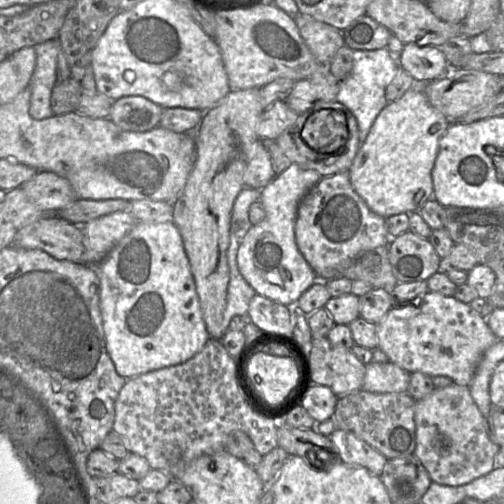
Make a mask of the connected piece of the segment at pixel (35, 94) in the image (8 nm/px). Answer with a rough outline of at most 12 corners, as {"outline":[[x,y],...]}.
{"outline":[[59,41],[33,47],[28,112],[53,116],[50,97],[57,83]]}

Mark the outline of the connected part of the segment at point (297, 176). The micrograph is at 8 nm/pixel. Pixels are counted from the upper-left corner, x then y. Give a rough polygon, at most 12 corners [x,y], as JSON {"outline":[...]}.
{"outline":[[296,162],[260,190],[237,252],[255,292],[286,306],[317,280],[297,247],[321,174]]}

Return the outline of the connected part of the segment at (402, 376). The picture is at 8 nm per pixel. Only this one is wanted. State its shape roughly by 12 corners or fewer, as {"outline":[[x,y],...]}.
{"outline":[[388,362],[366,364],[362,390],[406,392],[410,373]]}

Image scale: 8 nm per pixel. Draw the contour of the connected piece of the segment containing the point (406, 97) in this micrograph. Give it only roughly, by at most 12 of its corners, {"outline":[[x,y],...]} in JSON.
{"outline":[[415,81],[387,103],[347,171],[385,219],[433,198],[452,122]]}

